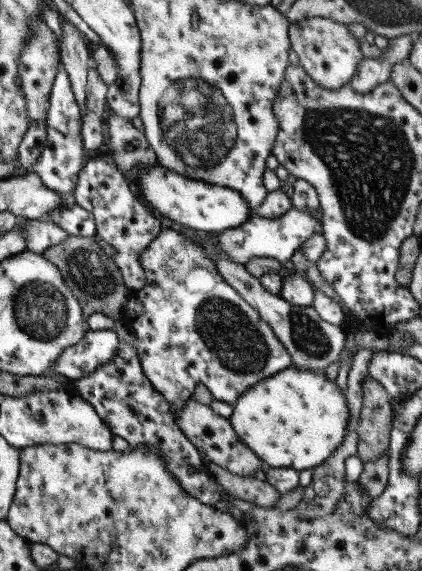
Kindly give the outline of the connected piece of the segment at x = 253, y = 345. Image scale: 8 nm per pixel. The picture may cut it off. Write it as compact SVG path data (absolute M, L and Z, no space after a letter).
M162 229L138 257L145 274L144 286L137 290L130 289L123 312L118 317L117 323L127 331L131 329L136 337L135 351L144 377L168 402L186 400L193 387L202 384L213 399L233 405L246 388L293 365L290 355L275 339L270 326L262 321L236 290L221 279L209 260L190 239L176 231Z

